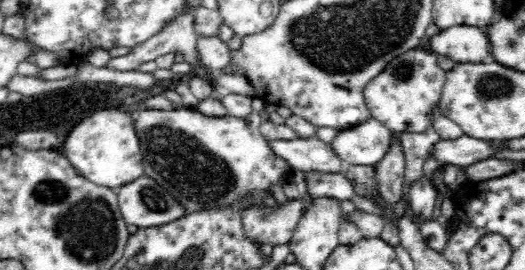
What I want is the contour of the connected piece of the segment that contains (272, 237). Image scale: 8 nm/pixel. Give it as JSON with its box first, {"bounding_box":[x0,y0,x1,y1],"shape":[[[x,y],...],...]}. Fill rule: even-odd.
{"bounding_box":[241,196,310,245],"shape":[[[309,196],[290,200],[285,208],[276,205],[274,213],[269,209],[257,211],[252,205],[241,215],[243,229],[252,240],[272,245],[290,243],[301,211],[310,203]]]}

